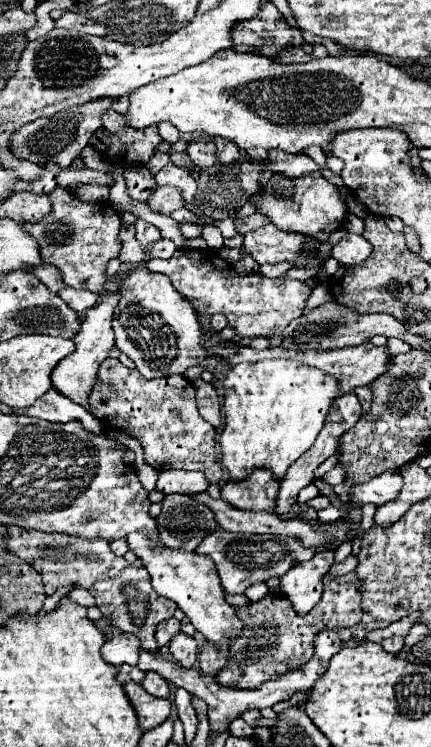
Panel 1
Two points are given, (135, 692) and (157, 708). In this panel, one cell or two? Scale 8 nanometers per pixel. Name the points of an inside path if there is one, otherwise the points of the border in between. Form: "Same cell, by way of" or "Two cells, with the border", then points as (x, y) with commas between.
Same cell, by way of (146, 707)

